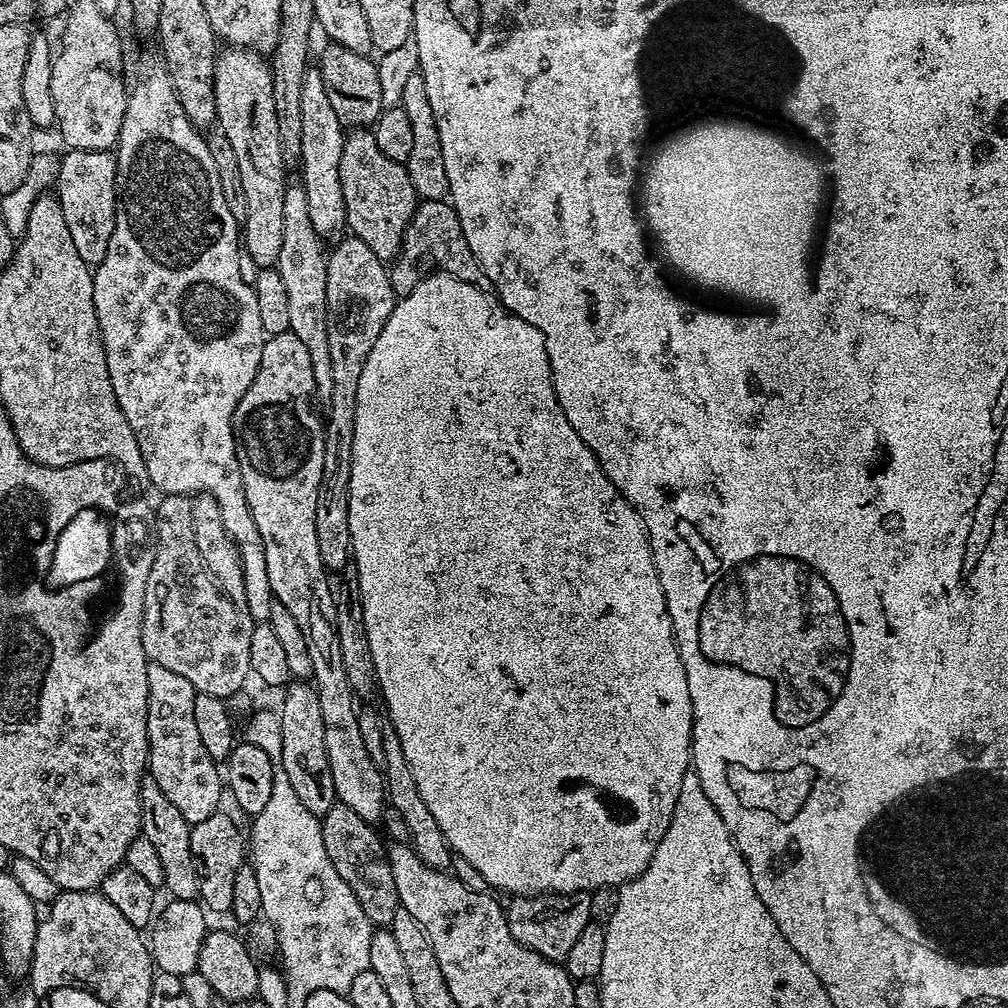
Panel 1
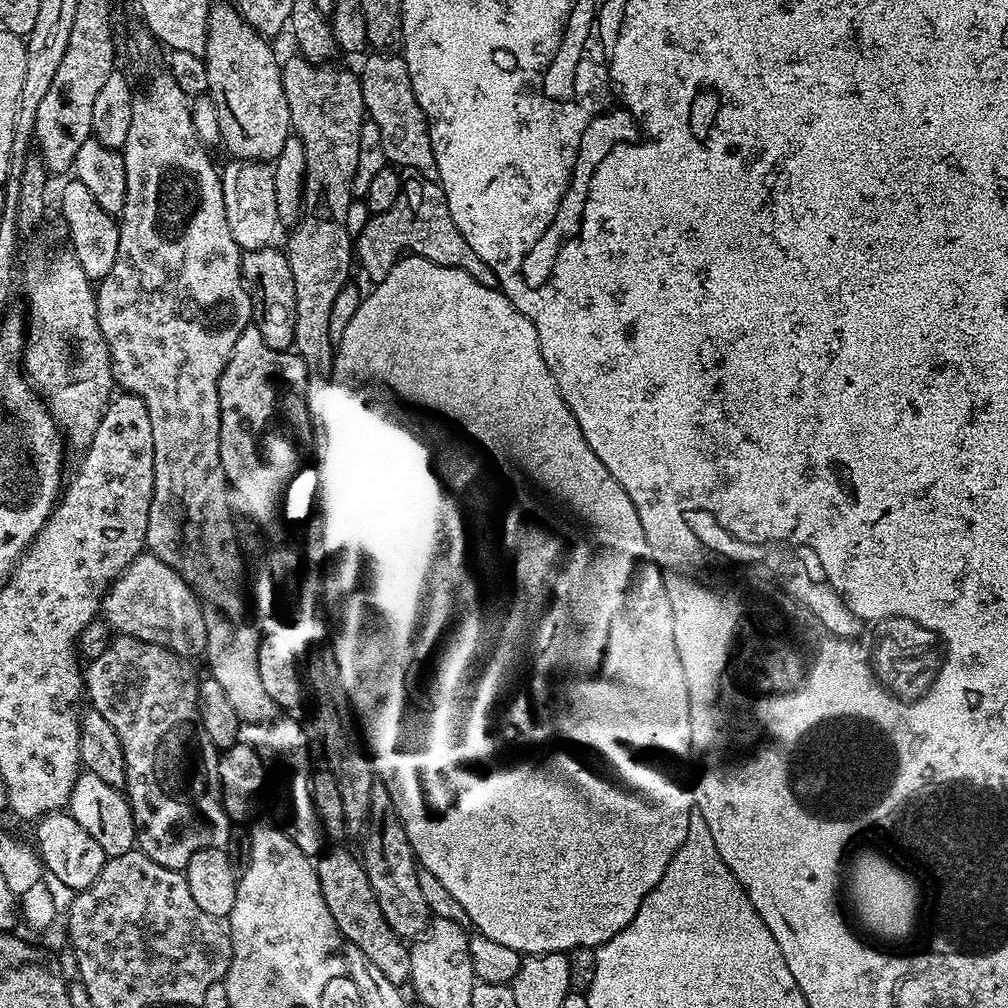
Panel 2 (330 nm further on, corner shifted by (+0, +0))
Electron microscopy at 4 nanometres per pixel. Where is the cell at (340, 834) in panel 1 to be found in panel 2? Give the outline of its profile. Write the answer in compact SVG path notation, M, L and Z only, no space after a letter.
M344 846L329 847L315 861L322 898L326 898L330 914L334 914L341 937L347 943L358 946L358 950L362 950L362 954L366 954L366 958L374 962L374 967L385 978L390 978L390 982L407 985L410 981L409 945L394 934L394 930L390 930L390 922L382 918L382 906L378 906L378 898L374 898L374 886L370 886L363 859L359 855L351 856L340 847Z

